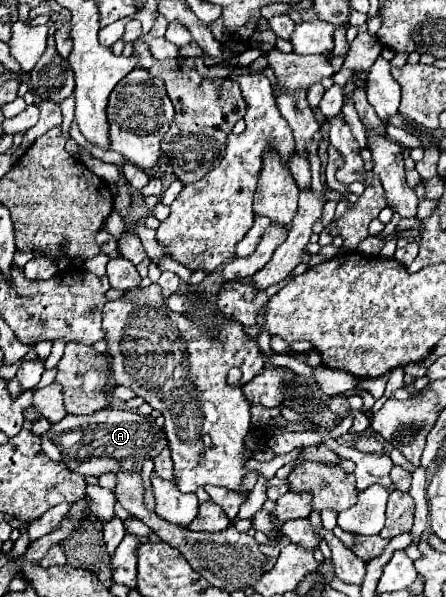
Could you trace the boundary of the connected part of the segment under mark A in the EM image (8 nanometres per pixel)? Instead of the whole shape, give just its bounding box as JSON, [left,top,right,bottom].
[42,410,166,476]

